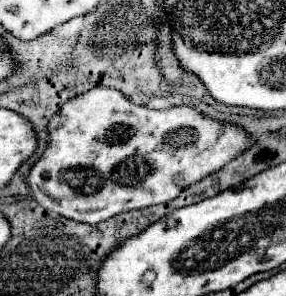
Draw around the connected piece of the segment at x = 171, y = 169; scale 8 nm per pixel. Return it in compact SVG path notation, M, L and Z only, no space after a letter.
M93 87L65 101L59 113L49 119L47 133L49 145L27 175L31 197L43 209L87 225L97 225L123 211L167 203L191 183L197 183L199 179L219 171L253 143L239 127L223 125L197 113L191 107L171 107L157 111L135 105L119 91L109 87Z

